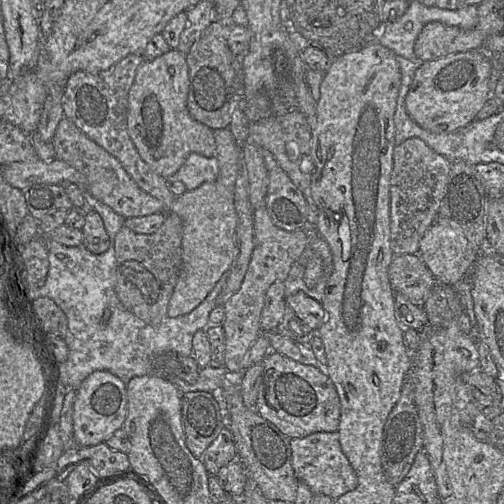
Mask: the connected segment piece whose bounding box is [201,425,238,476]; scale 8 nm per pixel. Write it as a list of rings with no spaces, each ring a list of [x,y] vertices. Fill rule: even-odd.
[[[225,425],[202,457],[209,476],[217,476],[221,468],[237,460],[237,450],[230,428]]]

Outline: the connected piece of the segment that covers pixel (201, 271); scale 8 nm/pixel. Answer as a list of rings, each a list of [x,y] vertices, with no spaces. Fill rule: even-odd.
[[[218,179],[204,182],[177,197],[168,212],[177,214],[183,221],[182,265],[167,311],[167,317],[175,318],[189,314],[198,307],[221,276],[230,271],[238,255],[234,190],[228,189]]]

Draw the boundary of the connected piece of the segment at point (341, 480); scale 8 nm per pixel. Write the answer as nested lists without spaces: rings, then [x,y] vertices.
[[[316,432],[304,438],[290,440],[292,468],[299,483],[304,483],[311,492],[323,494],[336,500],[356,489],[357,475],[341,450],[337,432]]]

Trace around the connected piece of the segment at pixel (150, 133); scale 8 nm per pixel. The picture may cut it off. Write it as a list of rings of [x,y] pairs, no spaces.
[[[171,49],[152,61],[143,61],[129,90],[128,133],[141,158],[163,178],[175,174],[191,153],[215,156],[214,131],[196,121],[188,111],[189,85],[186,55]]]

